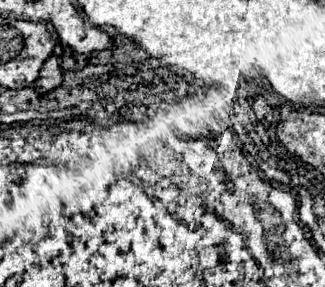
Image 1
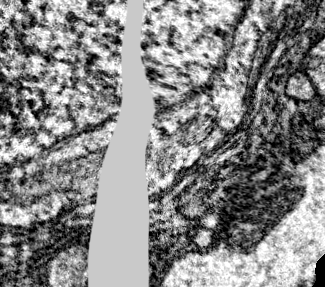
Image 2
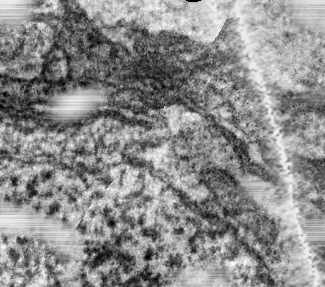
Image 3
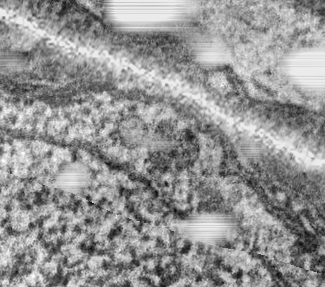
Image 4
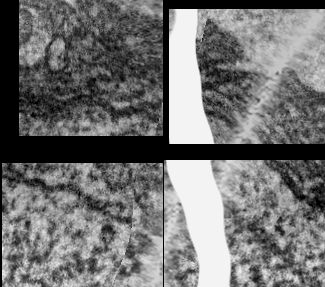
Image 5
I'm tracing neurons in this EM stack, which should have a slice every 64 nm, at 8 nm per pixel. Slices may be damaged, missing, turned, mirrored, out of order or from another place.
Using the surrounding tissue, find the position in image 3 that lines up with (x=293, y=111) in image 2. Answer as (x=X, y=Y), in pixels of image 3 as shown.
(x=80, y=64)

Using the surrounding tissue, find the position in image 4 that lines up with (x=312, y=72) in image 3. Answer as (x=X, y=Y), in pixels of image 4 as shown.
(x=282, y=85)

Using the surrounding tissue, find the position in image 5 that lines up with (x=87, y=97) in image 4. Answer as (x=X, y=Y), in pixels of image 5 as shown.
(x=89, y=113)

